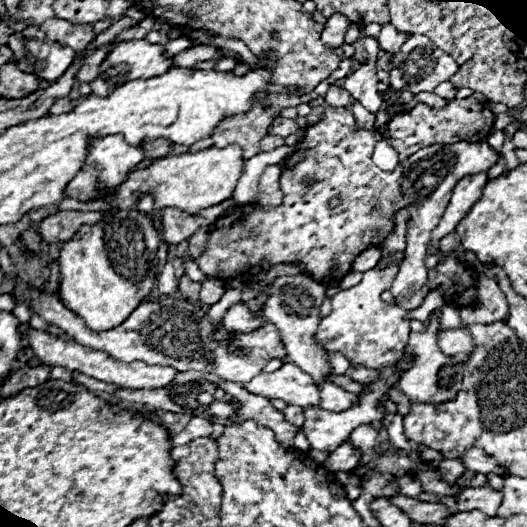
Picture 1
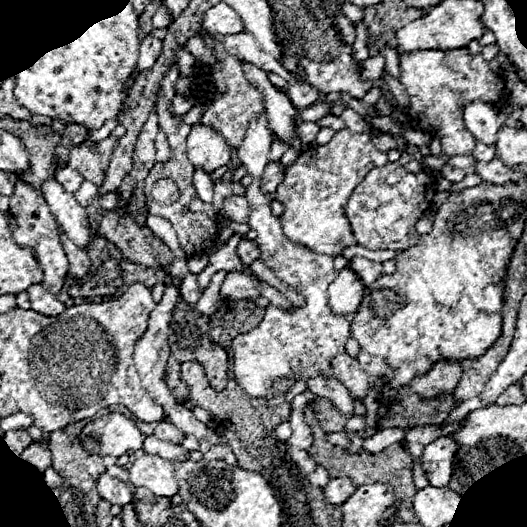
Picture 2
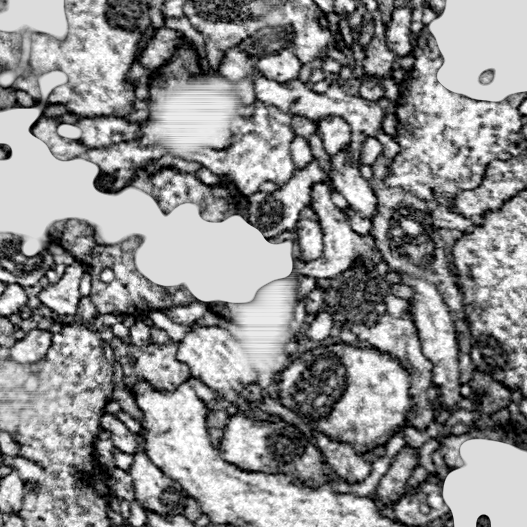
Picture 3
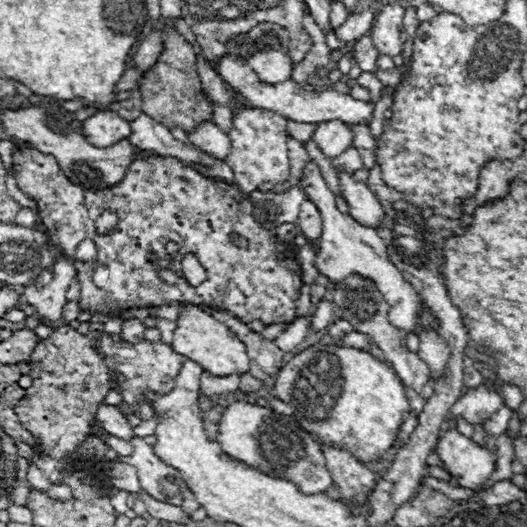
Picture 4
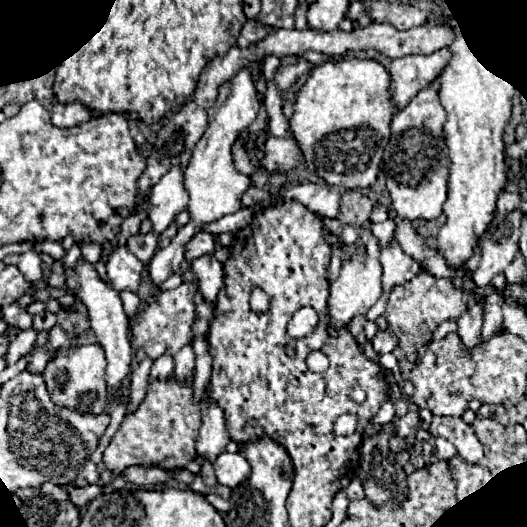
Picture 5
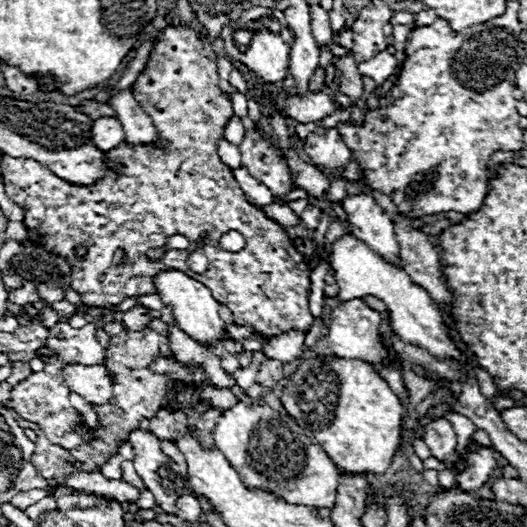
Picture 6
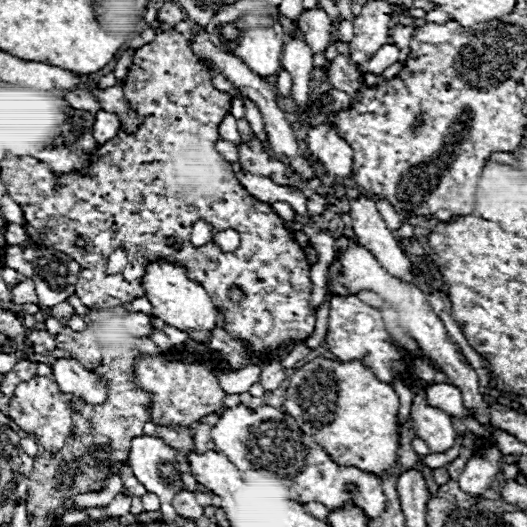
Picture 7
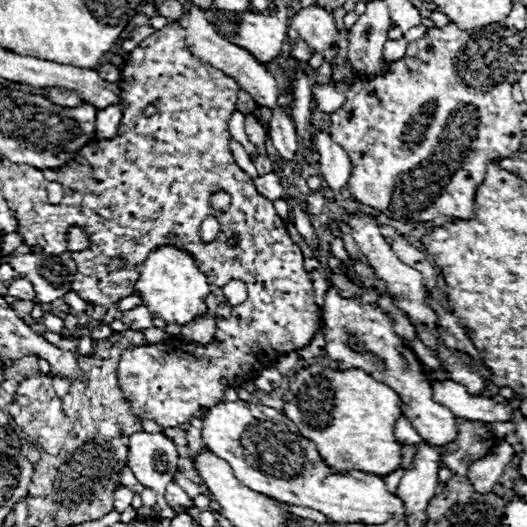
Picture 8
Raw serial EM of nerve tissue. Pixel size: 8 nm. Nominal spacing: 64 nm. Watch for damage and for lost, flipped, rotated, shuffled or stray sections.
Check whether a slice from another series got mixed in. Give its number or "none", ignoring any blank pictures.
2

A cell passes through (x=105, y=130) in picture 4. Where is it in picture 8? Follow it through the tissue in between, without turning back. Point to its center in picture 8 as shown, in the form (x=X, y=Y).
(x=109, y=119)

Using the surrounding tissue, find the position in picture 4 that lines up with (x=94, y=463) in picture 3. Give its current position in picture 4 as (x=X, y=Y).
(x=98, y=456)

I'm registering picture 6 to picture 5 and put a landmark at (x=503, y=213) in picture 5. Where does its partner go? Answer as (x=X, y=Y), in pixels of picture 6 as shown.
(x=183, y=497)

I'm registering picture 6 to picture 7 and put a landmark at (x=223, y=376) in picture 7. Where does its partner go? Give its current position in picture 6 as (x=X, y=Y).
(x=224, y=368)

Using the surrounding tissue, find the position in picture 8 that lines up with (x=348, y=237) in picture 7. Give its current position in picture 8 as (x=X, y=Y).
(x=343, y=241)

